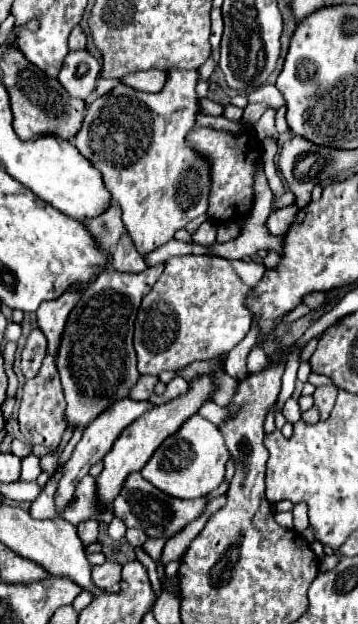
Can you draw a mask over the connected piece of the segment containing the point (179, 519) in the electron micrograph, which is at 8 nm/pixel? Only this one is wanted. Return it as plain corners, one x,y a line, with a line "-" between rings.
139,472
127,476
127,482
123,484
123,490
115,498
115,516
127,526
127,528
141,528
149,538
165,536
171,538
177,534
185,524
195,520
203,510
205,510
207,498
195,498
195,500
181,500
181,498
171,498
151,486
147,480
139,476

